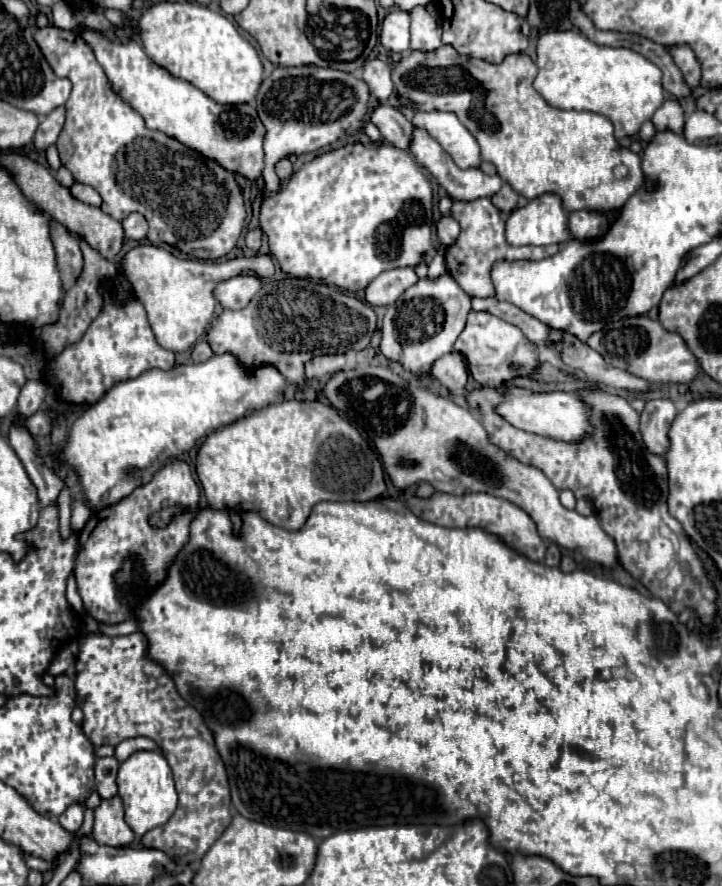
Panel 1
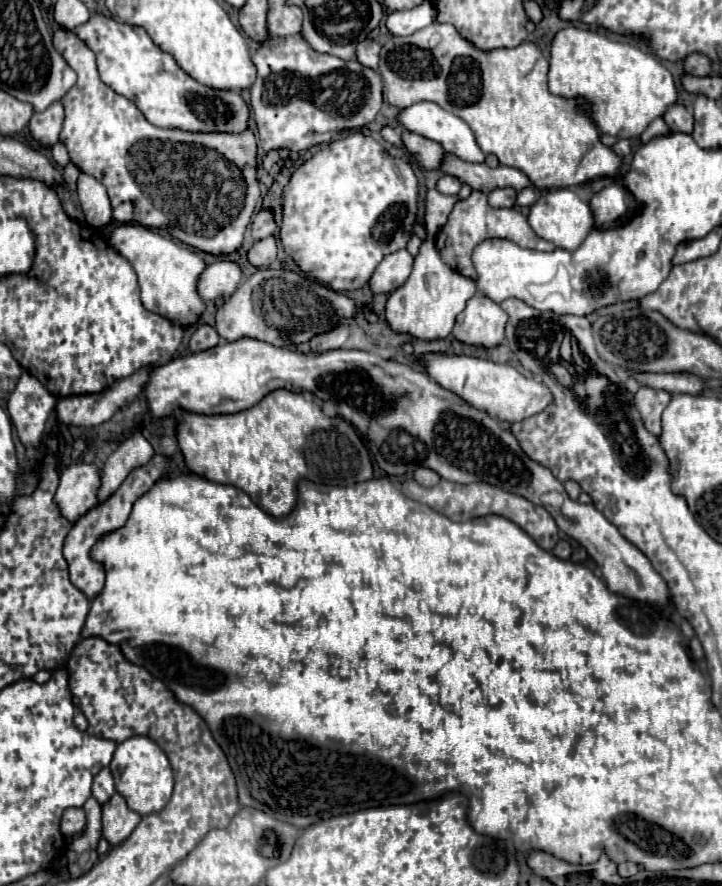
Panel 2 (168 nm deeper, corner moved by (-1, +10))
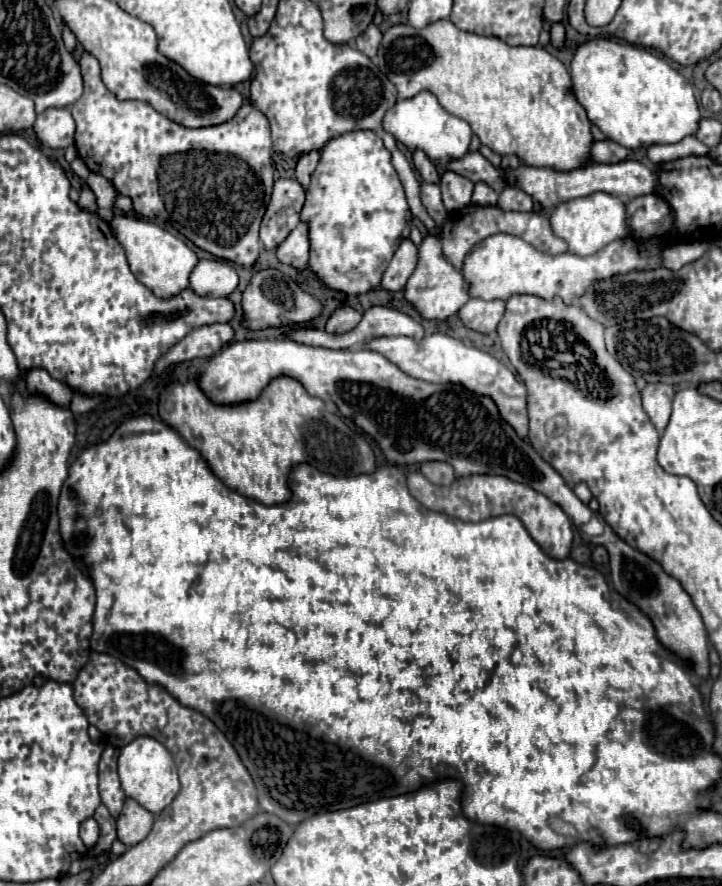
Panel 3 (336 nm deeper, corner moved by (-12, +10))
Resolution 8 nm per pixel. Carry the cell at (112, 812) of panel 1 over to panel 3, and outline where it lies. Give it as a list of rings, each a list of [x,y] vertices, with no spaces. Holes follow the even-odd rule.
[[[128,797],[120,817],[116,819],[118,839],[126,847],[132,847],[132,845],[140,843],[148,835],[152,823],[154,823],[154,815],[150,811],[146,811],[140,803],[136,803],[134,799]]]

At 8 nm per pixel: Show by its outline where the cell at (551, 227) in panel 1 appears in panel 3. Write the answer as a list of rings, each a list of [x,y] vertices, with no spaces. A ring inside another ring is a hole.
[[[594,193],[588,197],[578,197],[556,205],[550,215],[550,225],[556,237],[566,239],[568,251],[574,255],[592,255],[606,247],[610,241],[626,237],[630,231],[626,227],[626,205],[622,199],[608,193]]]

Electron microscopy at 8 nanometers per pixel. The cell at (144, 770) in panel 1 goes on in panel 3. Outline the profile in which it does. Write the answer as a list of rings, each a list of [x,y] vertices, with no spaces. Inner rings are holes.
[[[136,737],[132,743],[122,747],[118,757],[118,775],[124,793],[136,799],[144,809],[148,809],[154,815],[158,815],[164,807],[168,807],[180,791],[178,769],[176,763],[172,761],[172,755],[162,743],[158,743],[152,737]]]

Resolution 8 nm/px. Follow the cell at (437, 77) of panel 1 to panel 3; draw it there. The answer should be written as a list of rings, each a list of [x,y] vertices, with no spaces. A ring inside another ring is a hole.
[[[450,19],[436,21],[424,29],[394,25],[384,33],[376,63],[380,71],[396,85],[400,99],[410,99],[420,91],[430,91],[452,115],[470,123],[480,143],[498,155],[516,155],[522,163],[548,169],[582,169],[592,163],[590,151],[594,137],[590,121],[574,95],[568,95],[570,75],[566,67],[542,45],[510,47],[496,37],[480,37],[460,31]]]

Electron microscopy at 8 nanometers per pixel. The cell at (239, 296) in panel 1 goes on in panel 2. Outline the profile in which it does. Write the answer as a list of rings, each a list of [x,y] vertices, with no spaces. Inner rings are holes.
[[[217,261],[203,269],[197,281],[197,293],[203,301],[215,301],[219,297],[227,299],[241,285],[241,269],[233,261]]]

